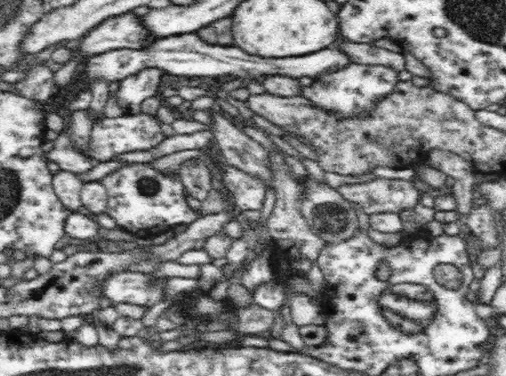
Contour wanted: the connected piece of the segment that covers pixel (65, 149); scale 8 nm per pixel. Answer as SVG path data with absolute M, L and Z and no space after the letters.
M64 132L54 141L53 149L46 153L46 158L57 162L61 170L77 175L89 173L97 163L85 152L75 149Z

